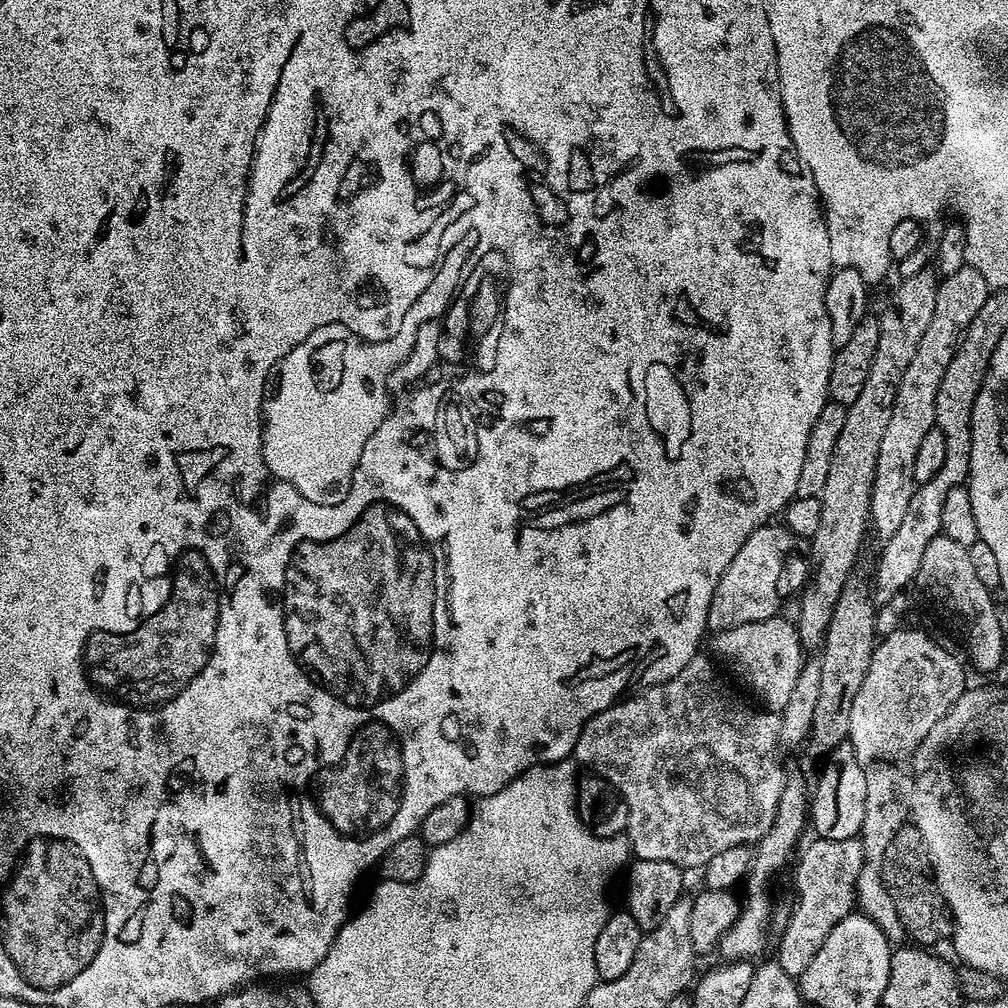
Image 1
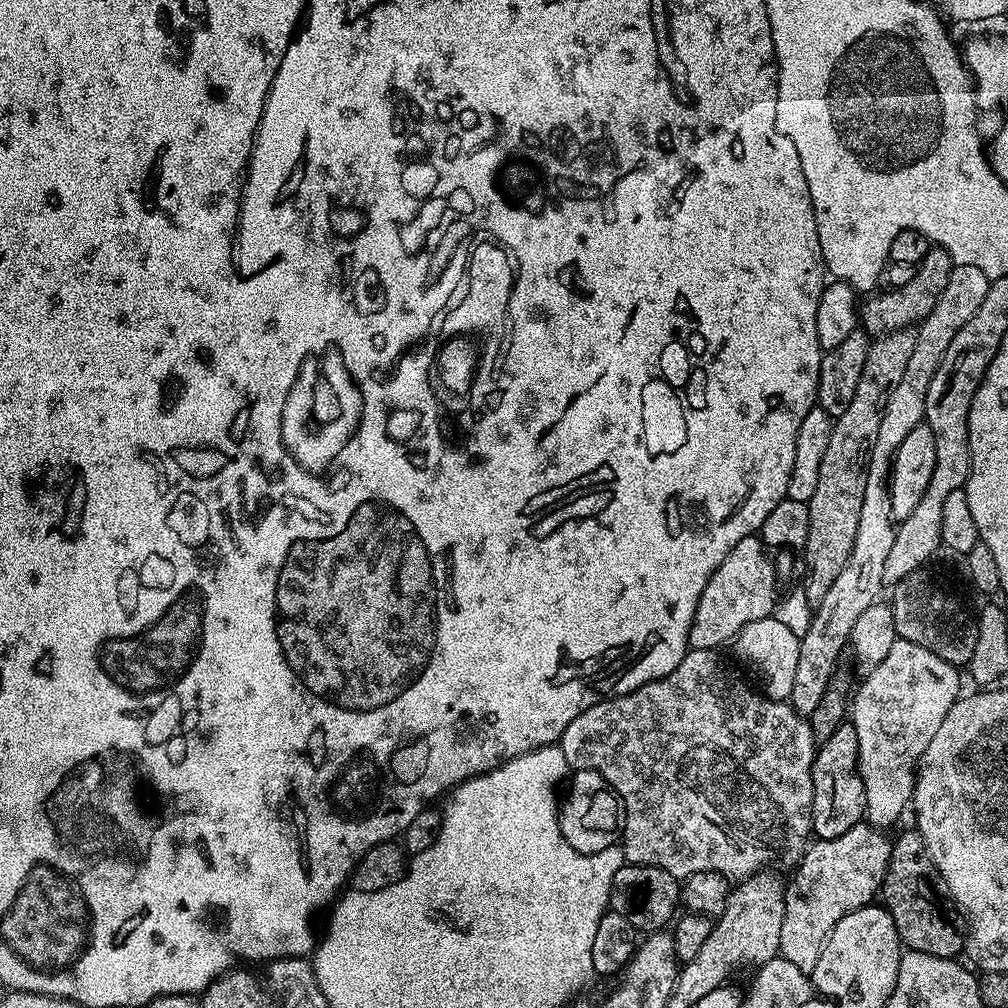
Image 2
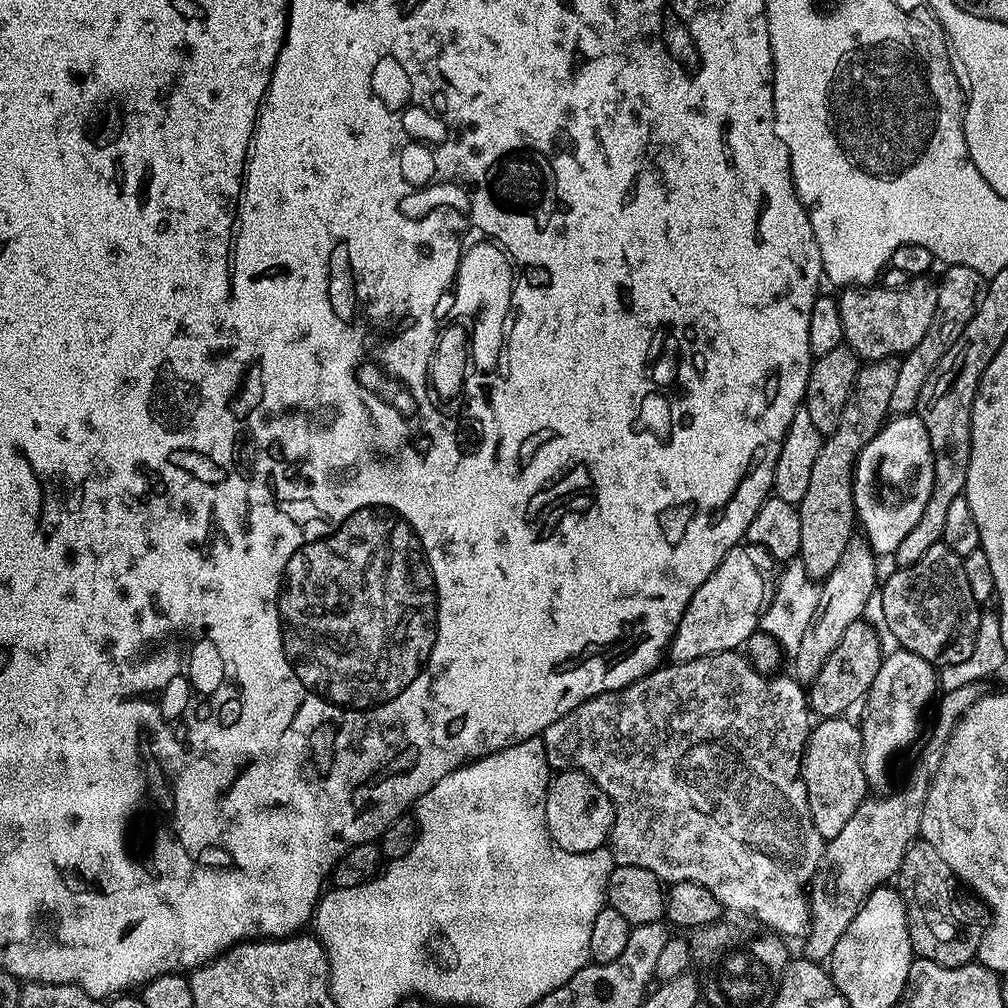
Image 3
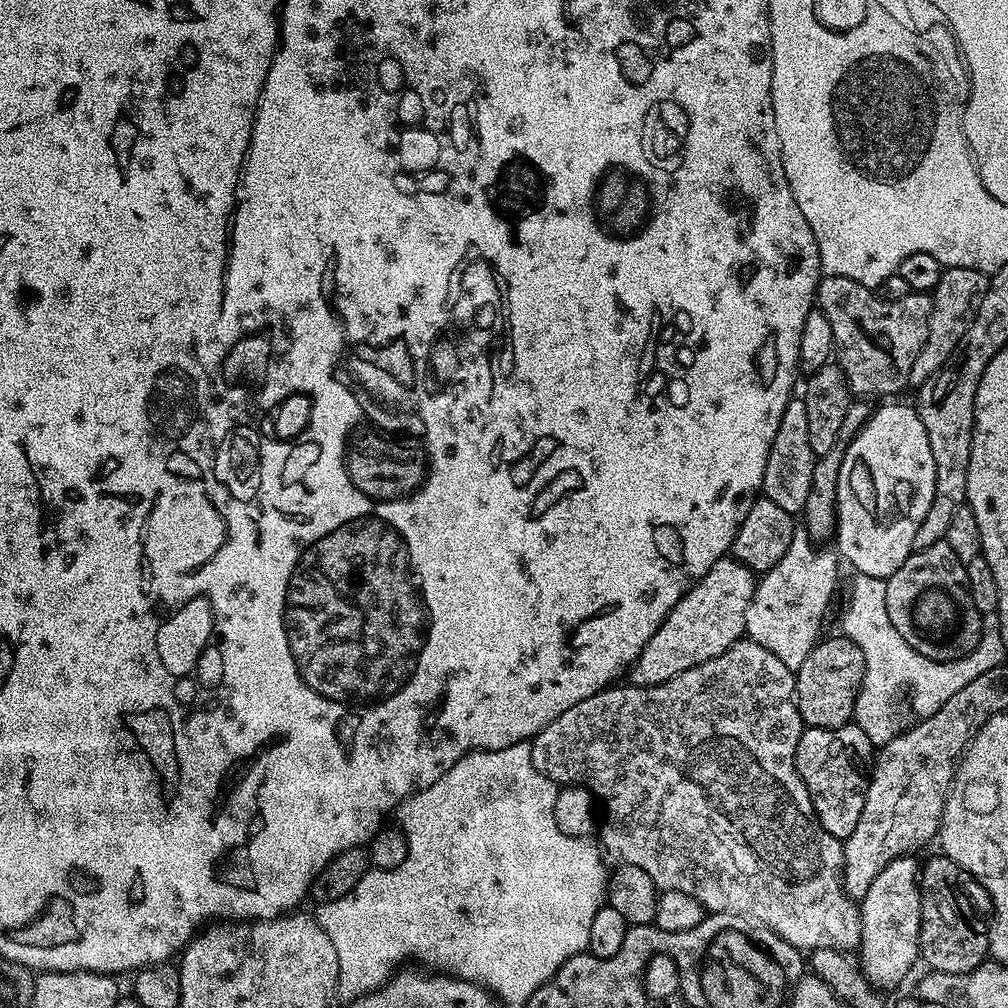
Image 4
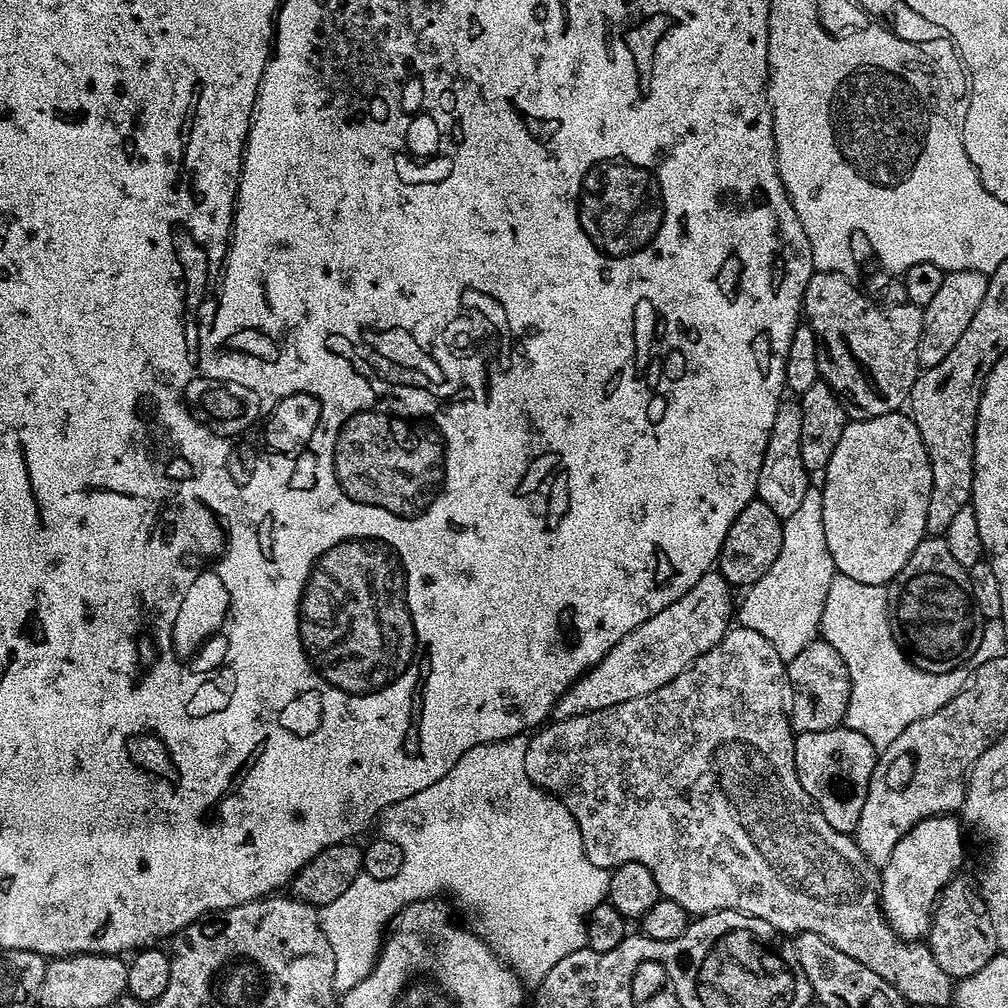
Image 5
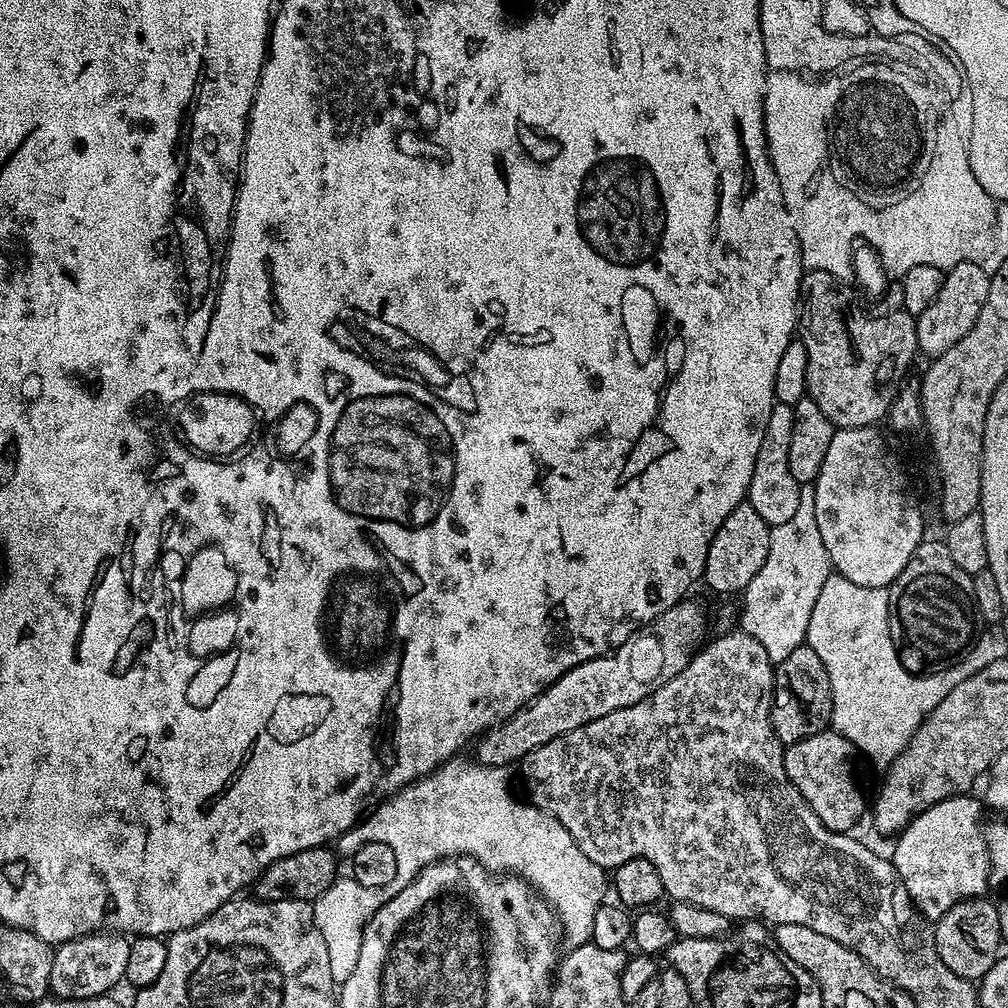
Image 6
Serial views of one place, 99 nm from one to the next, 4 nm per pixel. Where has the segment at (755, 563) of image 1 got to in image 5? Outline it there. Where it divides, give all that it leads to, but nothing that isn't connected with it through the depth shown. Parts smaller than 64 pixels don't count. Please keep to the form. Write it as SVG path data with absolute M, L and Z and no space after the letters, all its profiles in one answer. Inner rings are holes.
M713 570L698 578L678 602L666 606L666 610L658 610L654 618L623 636L589 672L573 682L555 706L555 719L569 720L594 710L606 710L606 706L618 702L630 702L630 698L642 698L642 694L650 694L678 678L678 674L728 633L734 620L732 592L733 585L719 571Z

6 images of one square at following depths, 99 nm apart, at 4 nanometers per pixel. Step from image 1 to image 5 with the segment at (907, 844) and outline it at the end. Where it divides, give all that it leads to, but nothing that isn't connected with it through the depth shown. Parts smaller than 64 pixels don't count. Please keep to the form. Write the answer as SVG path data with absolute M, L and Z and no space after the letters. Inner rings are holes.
M952 879L941 890L940 896L936 899L936 909L932 911L932 927L928 929L926 937L926 943L934 954L934 962L938 962L938 966L942 966L942 970L946 970L946 974L953 978L978 974L978 970L982 970L982 966L986 966L990 958L998 955L994 922L988 913L988 904L983 898L981 889L977 885L975 888L968 880L960 879Z

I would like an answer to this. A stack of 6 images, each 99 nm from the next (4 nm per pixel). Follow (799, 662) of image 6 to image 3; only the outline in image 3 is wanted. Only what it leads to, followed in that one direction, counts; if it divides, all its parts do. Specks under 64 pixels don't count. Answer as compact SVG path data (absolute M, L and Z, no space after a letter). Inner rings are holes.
M863 618L851 623L846 627L841 642L826 659L821 673L810 685L811 711L815 715L817 712L817 717L820 718L840 718L848 714L859 700L861 703L867 697L870 686L880 669L881 659L879 631Z

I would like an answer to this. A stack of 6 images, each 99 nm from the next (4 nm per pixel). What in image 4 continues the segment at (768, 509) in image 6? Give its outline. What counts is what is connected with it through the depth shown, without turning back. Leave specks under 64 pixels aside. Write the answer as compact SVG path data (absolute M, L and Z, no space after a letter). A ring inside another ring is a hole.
M793 398L788 401L786 410L782 414L782 422L778 422L778 434L774 434L774 446L770 446L770 458L766 458L763 499L782 506L782 510L787 512L803 513L806 498L810 498L810 482L814 478L814 466L817 459L814 450L810 450L810 425L806 419L806 402L802 398Z

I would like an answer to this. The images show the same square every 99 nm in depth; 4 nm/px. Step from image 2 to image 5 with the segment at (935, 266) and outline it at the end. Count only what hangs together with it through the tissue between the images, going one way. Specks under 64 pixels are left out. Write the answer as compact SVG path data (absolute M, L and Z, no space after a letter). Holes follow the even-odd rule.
M813 271L804 291L802 316L814 330L818 342L820 380L830 385L841 401L849 405L852 403L860 411L857 413L865 417L899 412L907 405L916 377L922 371L916 347L924 325L924 309L909 303L902 306L883 307L869 297L868 301L855 288L856 286L853 281L837 272Z

